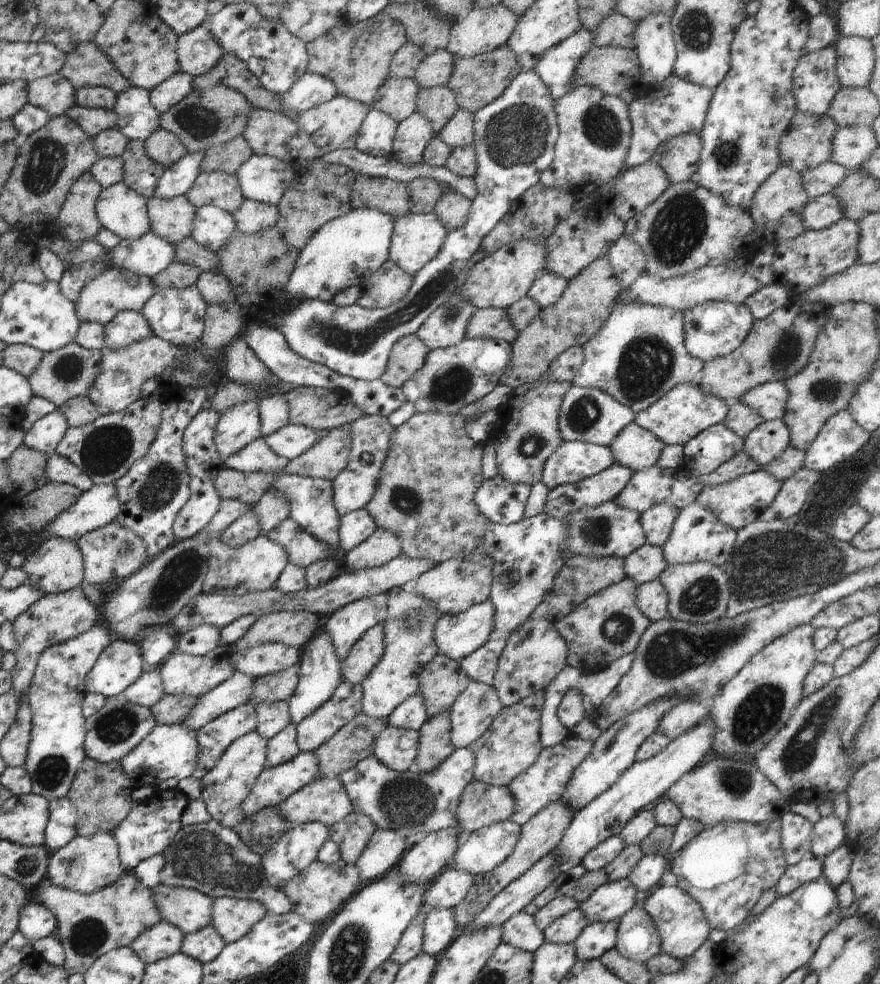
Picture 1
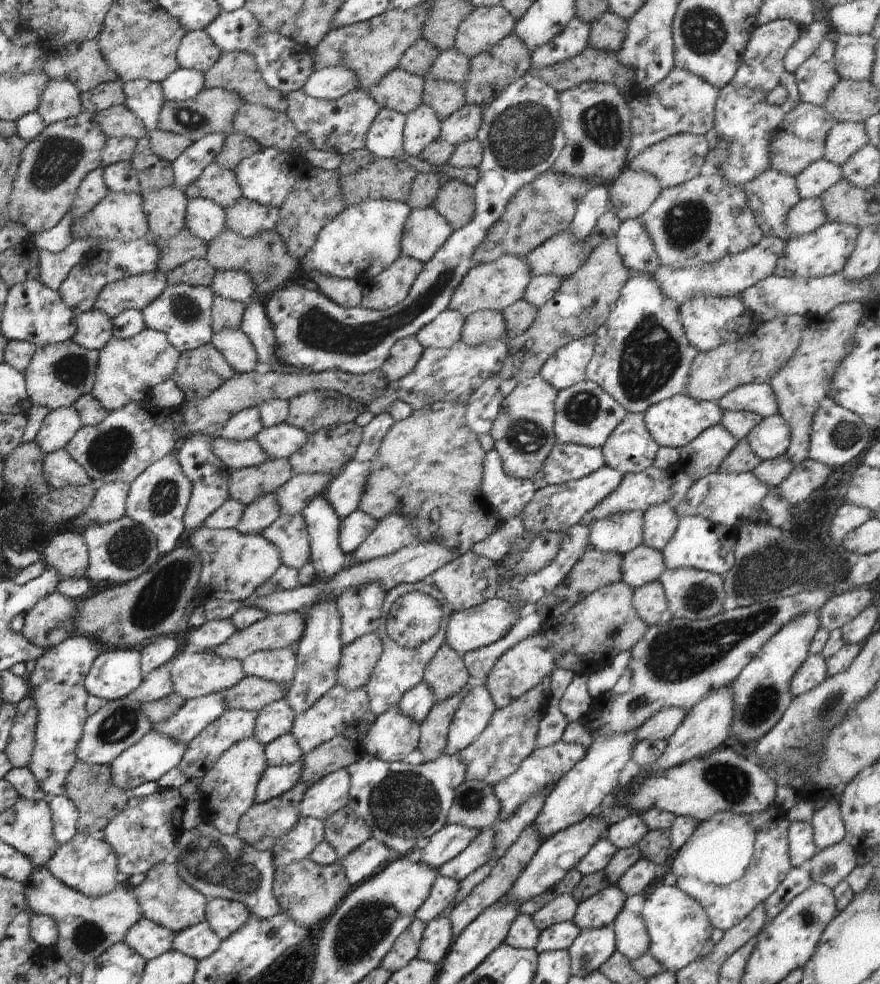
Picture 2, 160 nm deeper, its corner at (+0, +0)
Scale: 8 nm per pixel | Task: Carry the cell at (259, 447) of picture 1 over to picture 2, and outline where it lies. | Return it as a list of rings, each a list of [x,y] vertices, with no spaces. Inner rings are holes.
[[[218,434],[211,440],[211,447],[212,452],[230,470],[261,465],[270,459],[256,439],[233,441]]]

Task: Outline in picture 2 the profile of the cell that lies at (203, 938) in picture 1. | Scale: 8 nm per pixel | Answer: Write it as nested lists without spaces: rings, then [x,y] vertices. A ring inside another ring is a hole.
[[[204,920],[175,932],[173,949],[199,961],[210,956],[220,946],[220,943],[221,940],[218,935]]]

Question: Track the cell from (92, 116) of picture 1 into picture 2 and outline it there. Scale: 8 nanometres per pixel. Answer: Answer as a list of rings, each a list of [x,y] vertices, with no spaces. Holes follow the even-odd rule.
[[[124,104],[98,111],[96,120],[107,137],[128,137],[140,140],[146,137],[147,128],[142,121]]]

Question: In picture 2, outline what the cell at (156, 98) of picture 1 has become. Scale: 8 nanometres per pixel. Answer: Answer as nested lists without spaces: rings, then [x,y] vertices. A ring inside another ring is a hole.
[[[180,66],[159,83],[166,101],[185,101],[194,98],[205,88],[203,72]]]

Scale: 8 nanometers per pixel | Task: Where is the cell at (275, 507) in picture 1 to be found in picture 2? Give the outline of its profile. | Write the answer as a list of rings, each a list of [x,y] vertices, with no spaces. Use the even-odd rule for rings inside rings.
[[[304,473],[294,475],[274,493],[282,515],[301,513],[313,498],[323,494],[333,479],[332,473]]]

